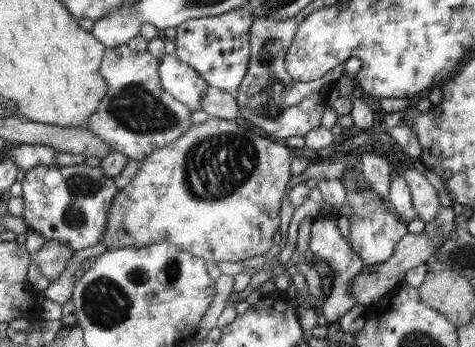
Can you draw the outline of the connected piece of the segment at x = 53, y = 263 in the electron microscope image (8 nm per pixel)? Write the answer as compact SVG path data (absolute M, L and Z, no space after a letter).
M47 240L41 249L32 255L35 263L39 266L41 273L53 281L67 267L69 260L73 257L74 249L59 241Z

